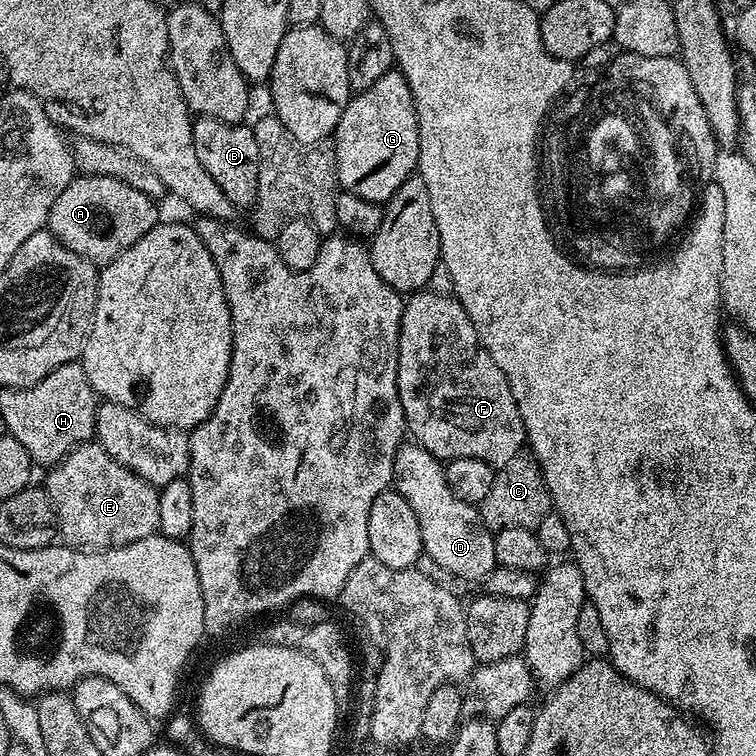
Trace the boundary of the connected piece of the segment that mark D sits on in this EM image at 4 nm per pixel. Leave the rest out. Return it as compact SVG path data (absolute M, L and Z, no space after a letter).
M415 442L401 444L394 458L394 490L406 498L422 534L423 555L434 558L438 566L450 570L457 580L487 581L496 567L496 541L484 525L477 505L467 504L450 490L445 465Z

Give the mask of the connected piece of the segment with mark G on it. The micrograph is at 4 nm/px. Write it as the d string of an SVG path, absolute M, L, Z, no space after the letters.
M399 70L382 74L370 90L355 93L349 99L346 110L342 110L342 118L338 118L338 126L334 133L334 151L336 153L336 179L343 191L368 200L371 204L383 205L406 182L408 176L417 171L420 163L420 135L418 134L418 118L414 110L414 98L410 94L410 86Z

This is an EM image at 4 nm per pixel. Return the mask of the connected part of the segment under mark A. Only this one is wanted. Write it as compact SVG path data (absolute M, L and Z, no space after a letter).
M80 174L66 186L66 190L62 190L62 194L58 194L46 228L58 242L62 242L62 246L66 246L66 250L74 250L74 254L90 263L103 266L134 246L138 238L158 223L156 204L153 197L134 190L134 186L126 186L126 182L118 182L118 178Z

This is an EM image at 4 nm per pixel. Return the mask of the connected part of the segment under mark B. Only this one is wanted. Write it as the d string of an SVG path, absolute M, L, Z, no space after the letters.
M201 116L192 121L192 145L194 154L198 154L198 162L218 182L222 194L230 198L230 202L238 210L251 209L258 194L258 141L254 138L251 127L241 122L231 124L221 120L213 120L210 116Z

